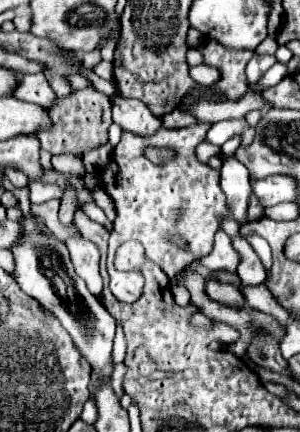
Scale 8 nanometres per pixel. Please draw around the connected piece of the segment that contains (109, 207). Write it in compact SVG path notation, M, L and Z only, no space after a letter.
M102 188L92 190L92 194L94 194L94 202L96 202L104 212L106 212L106 216L108 216L110 220L114 220L114 218L116 218L116 208L114 208L112 198L110 198Z

